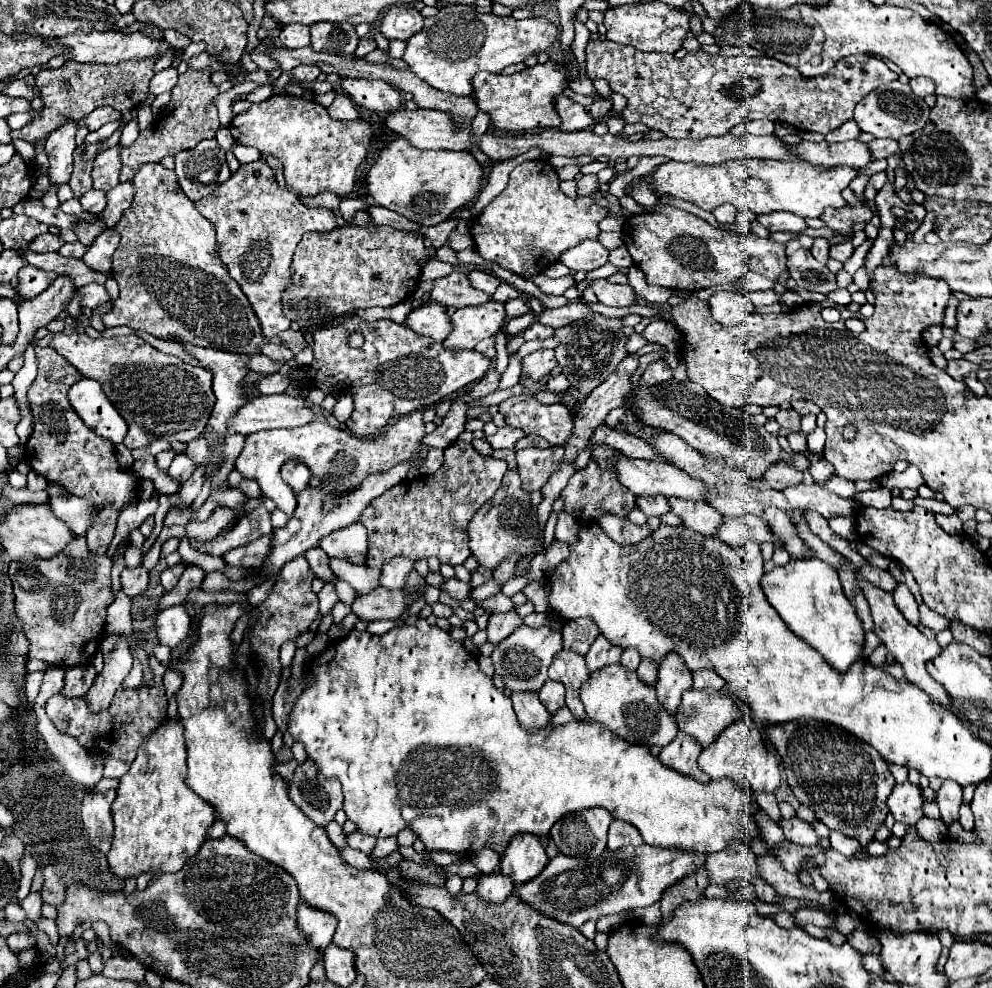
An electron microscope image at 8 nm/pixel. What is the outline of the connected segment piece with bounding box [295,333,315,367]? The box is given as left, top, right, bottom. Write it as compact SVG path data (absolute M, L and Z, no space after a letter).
M307 333L307 335L305 335L305 339L309 341L309 347L307 347L305 351L301 351L299 355L295 355L295 361L297 361L297 365L299 365L299 367L309 367L309 365L313 365L313 361L315 361L313 351L311 351L311 341L313 341L313 337Z

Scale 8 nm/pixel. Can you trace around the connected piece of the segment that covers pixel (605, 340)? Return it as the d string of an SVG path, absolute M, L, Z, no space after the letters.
M595 313L595 317L587 323L589 325L561 327L555 331L555 337L561 341L561 345L555 349L557 363L563 367L563 373L567 375L571 387L579 389L583 395L589 395L591 389L595 389L599 383L603 383L603 379L611 371L615 371L619 361L627 355L627 351L625 351L627 337L621 333L621 327L623 327L621 319L607 319L599 313Z

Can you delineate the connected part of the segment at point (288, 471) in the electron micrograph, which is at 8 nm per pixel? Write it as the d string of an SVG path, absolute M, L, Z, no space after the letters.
M295 461L295 463L285 463L281 475L283 475L283 479L291 485L291 489L293 489L295 495L299 495L303 489L309 487L309 477L311 477L311 473L309 473L309 469L305 467L305 463L299 463L299 461Z

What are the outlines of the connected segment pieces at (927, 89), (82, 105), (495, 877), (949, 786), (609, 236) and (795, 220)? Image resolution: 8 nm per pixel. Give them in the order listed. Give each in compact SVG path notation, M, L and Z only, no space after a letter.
M915 77L915 79L909 81L909 85L913 89L913 95L917 95L921 99L925 99L927 95L933 95L935 93L935 87L933 87L931 79L927 79L927 77Z
M143 59L143 61L123 61L117 65L97 65L97 63L77 63L77 61L67 61L59 69L43 69L43 115L37 113L31 123L27 123L19 131L11 131L13 139L23 139L23 141L37 141L45 139L67 115L71 119L85 119L91 111L95 111L101 105L115 107L117 111L131 111L137 107L147 91L147 83L153 77L153 59Z
M503 873L481 875L475 893L487 903L503 903L513 893L513 881L509 875Z
M947 779L943 781L941 789L937 791L937 805L941 809L941 821L951 825L953 821L959 819L959 805L961 805L961 793L963 787L959 787L959 783Z
M601 233L601 235L597 237L597 241L599 241L605 249L609 249L609 251L613 251L613 249L617 249L617 247L623 245L623 239L621 239L619 233Z
M775 211L775 213L767 213L767 215L757 215L757 221L761 225L765 225L771 233L775 231L789 231L789 233L801 233L807 229L805 219L793 215L793 213L785 213L785 211Z

